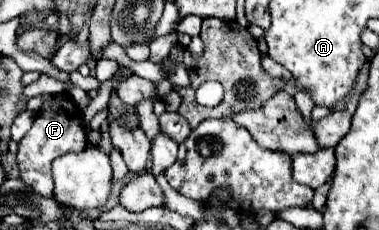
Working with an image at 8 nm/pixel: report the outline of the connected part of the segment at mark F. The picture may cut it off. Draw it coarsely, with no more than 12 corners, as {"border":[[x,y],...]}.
{"border":[[44,96],[18,142],[20,178],[54,190],[52,162],[86,148],[80,108]]}

